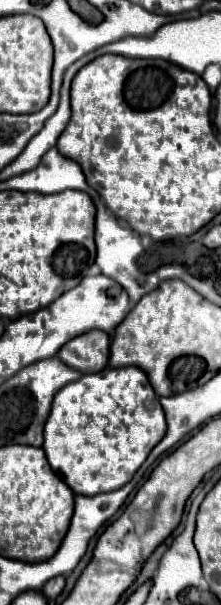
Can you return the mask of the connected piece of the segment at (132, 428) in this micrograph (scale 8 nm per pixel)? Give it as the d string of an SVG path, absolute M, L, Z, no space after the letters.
M106 367L100 373L82 375L78 381L62 387L56 393L50 417L44 425L42 449L52 471L60 475L76 495L98 495L102 491L116 491L126 485L164 433L164 411L150 381L146 381L146 373L142 373L138 367Z

